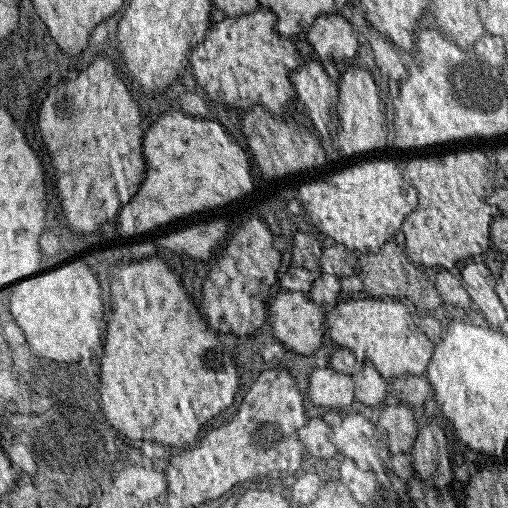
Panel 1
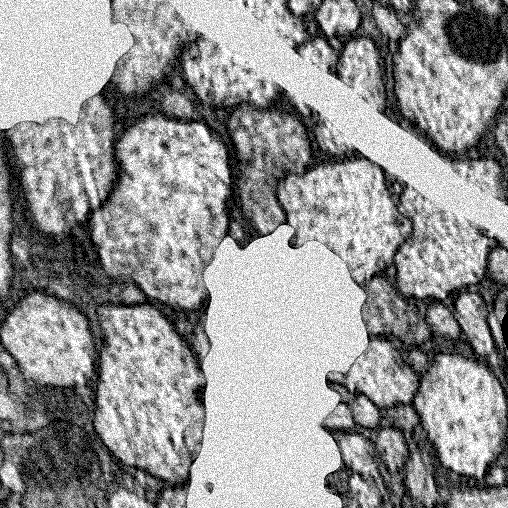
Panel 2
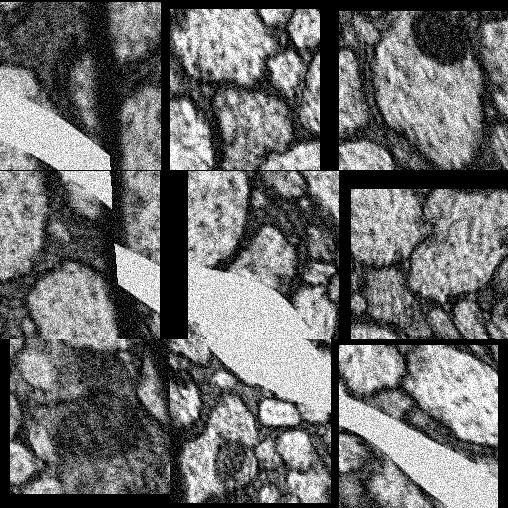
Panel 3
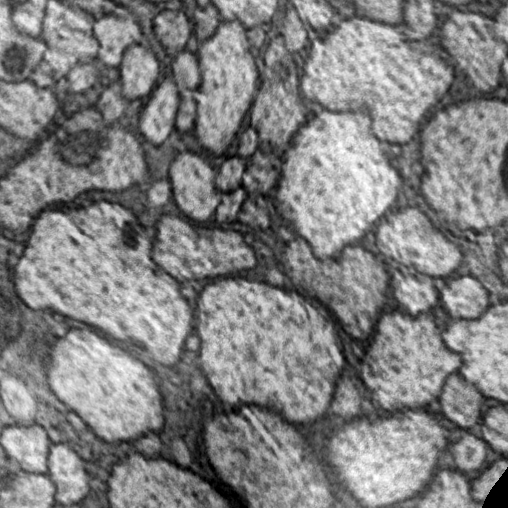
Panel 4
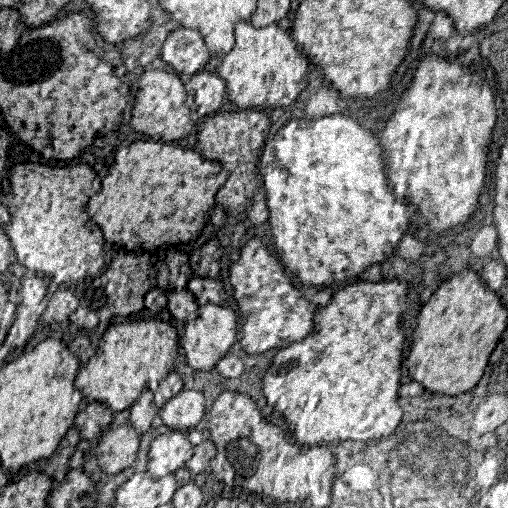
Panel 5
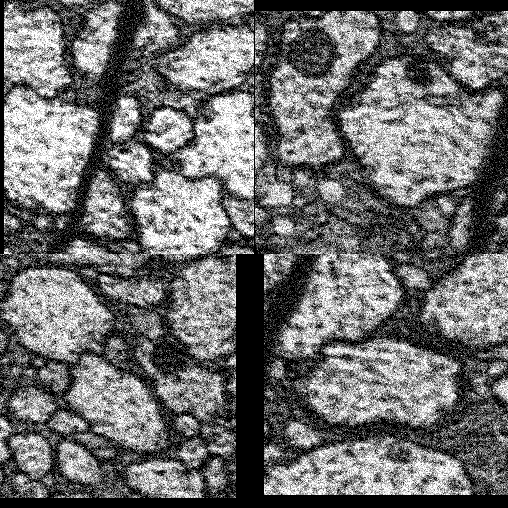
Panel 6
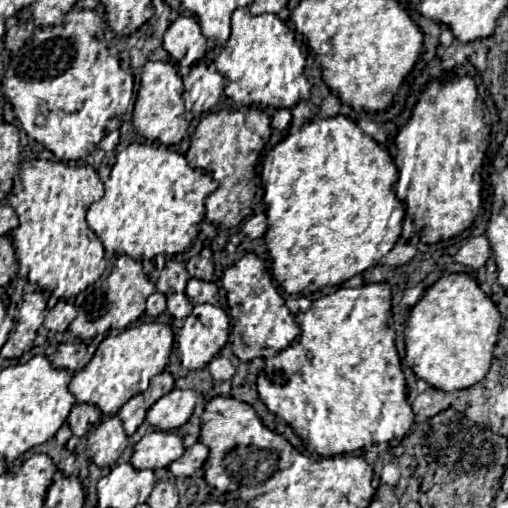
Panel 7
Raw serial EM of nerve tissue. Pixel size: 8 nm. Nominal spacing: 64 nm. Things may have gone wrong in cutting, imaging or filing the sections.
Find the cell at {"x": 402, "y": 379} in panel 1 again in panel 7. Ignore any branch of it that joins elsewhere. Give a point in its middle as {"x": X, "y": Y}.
{"x": 81, "y": 417}

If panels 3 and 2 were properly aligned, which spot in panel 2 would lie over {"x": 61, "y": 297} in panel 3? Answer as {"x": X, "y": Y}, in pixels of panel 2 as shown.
{"x": 32, "y": 332}

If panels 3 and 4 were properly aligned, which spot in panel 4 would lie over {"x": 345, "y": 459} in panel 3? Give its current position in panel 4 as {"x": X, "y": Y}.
{"x": 167, "y": 21}

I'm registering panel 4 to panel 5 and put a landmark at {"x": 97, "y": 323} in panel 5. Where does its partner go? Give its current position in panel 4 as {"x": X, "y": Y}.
{"x": 265, "y": 62}

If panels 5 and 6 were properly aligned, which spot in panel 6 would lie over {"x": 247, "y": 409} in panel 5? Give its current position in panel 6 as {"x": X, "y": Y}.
{"x": 363, "y": 46}

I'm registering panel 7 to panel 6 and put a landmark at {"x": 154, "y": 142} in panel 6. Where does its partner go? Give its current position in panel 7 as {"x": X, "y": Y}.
{"x": 191, "y": 57}

